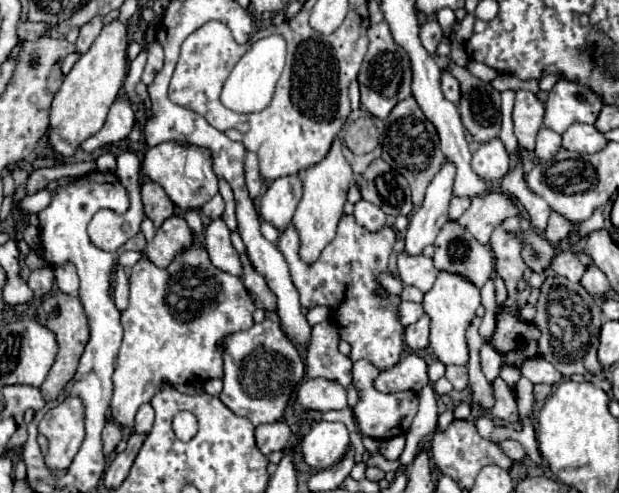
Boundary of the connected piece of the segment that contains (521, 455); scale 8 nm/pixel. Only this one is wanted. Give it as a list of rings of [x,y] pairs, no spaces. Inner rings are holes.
[[[507,439],[505,443],[501,443],[501,449],[503,449],[503,453],[505,453],[507,457],[511,457],[515,463],[523,463],[523,459],[527,457],[523,445],[521,445],[519,441],[515,441],[515,439]]]

